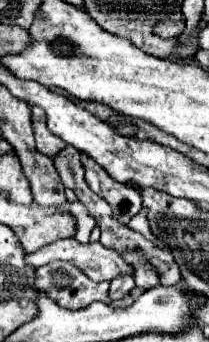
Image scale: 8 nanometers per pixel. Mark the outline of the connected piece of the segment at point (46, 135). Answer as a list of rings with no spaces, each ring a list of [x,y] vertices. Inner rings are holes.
[[[32,107],[32,125],[34,125],[34,137],[36,137],[36,145],[38,151],[48,155],[52,159],[52,153],[60,153],[60,149],[64,149],[64,141],[60,141],[60,137],[56,137],[46,121],[44,121],[44,111],[40,107]]]

